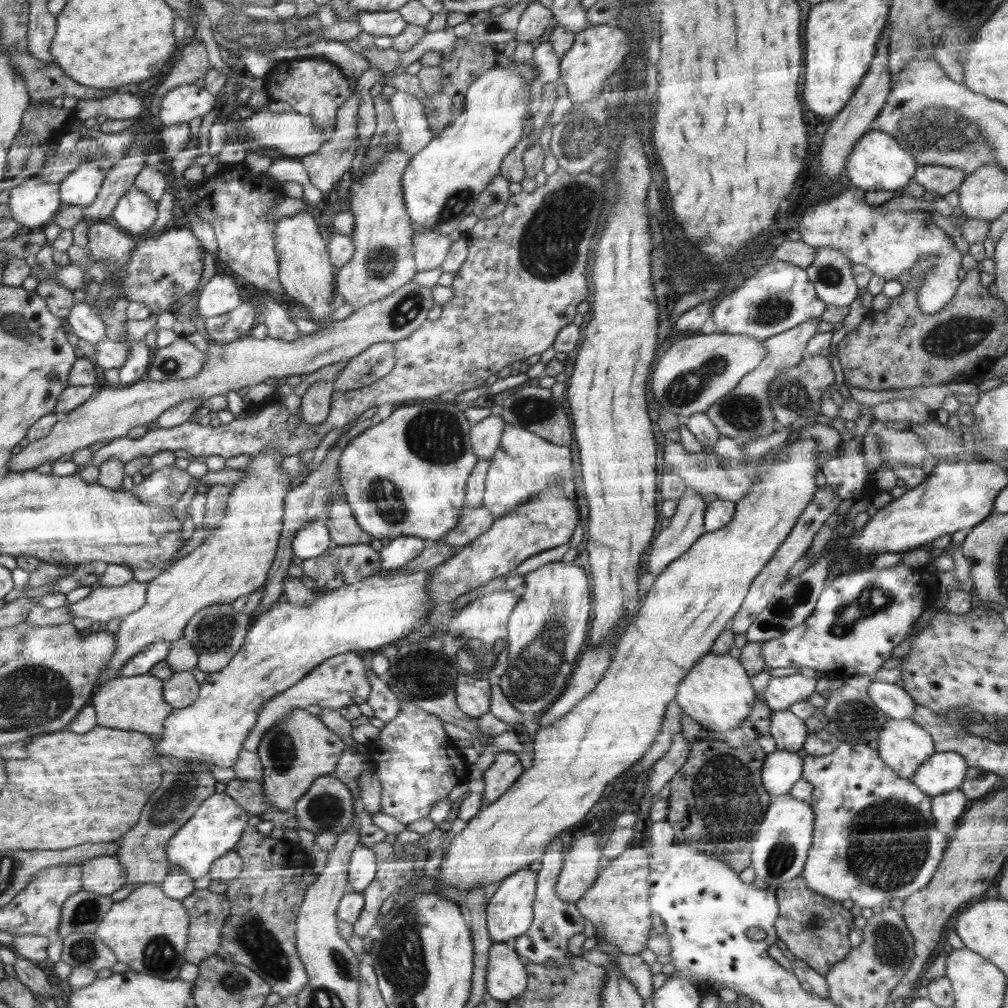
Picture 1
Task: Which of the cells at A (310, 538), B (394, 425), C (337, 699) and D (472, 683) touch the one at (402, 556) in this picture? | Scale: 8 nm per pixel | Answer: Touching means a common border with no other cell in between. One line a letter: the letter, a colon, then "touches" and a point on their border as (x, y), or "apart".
A: apart
B: touches (411, 535)
C: apart
D: apart

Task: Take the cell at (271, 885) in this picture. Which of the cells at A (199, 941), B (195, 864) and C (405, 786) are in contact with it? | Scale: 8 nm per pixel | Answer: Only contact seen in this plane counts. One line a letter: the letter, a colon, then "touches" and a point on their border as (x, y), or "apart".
A: touches (224, 920)
B: touches (237, 842)
C: apart

